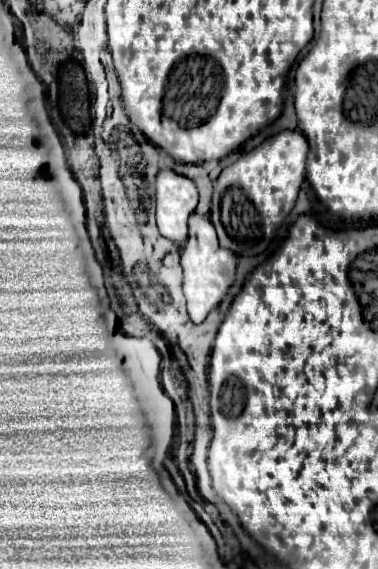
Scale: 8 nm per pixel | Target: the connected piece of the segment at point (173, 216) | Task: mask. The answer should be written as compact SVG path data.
M161 170L155 188L159 232L177 244L183 244L187 238L187 218L197 208L195 182L173 170Z

